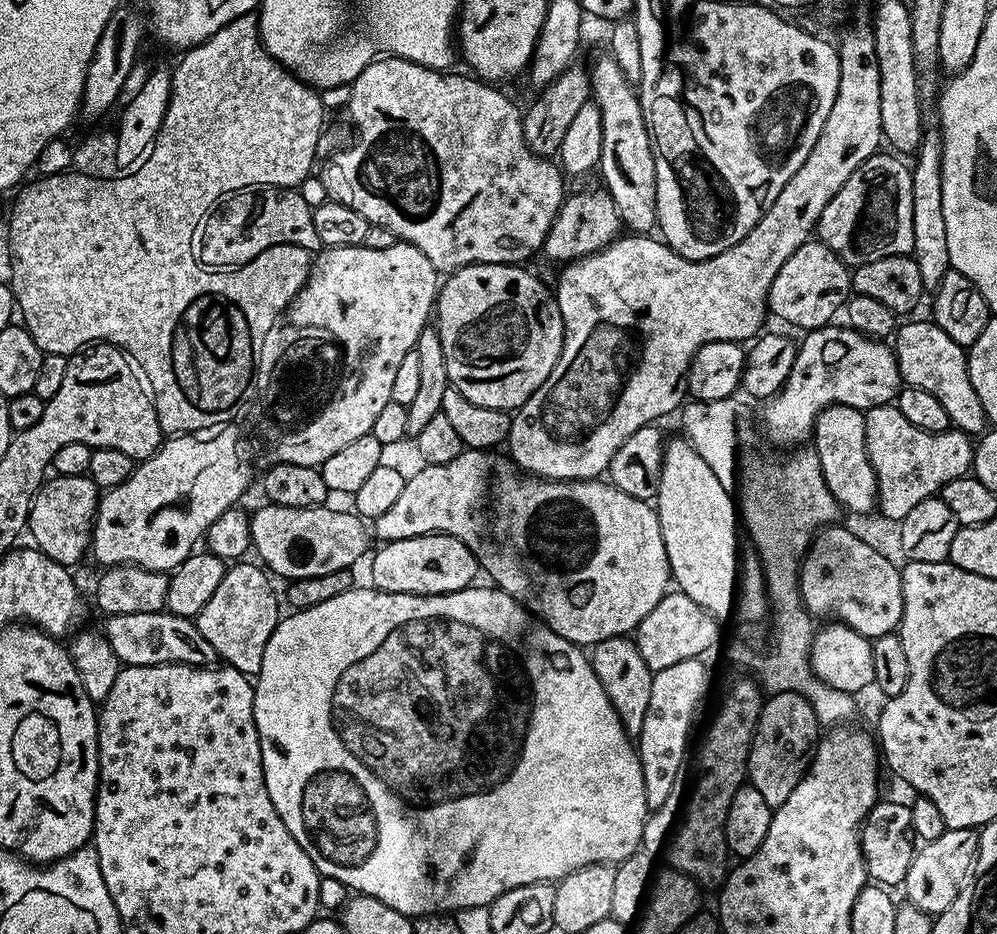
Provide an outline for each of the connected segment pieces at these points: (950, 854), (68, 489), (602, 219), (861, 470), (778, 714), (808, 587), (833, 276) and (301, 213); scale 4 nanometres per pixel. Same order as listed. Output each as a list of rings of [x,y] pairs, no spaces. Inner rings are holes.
[[[949,828],[942,838],[921,843],[913,851],[902,885],[904,900],[933,918],[945,912],[958,898],[973,871],[980,850],[980,834],[975,828]],[[969,872],[969,876],[968,876]]]
[[[53,475],[51,479],[45,479],[32,498],[26,532],[29,537],[32,535],[31,543],[41,552],[45,552],[51,560],[65,566],[73,566],[72,564],[78,563],[83,556],[89,555],[92,543],[92,522],[96,518],[96,506],[100,502],[101,493],[89,476]]]
[[[604,186],[598,188],[588,188],[585,192],[576,192],[567,197],[563,206],[558,210],[554,218],[554,226],[550,226],[550,234],[546,234],[546,242],[542,249],[543,255],[548,255],[550,259],[557,260],[557,265],[563,266],[573,260],[581,260],[583,256],[589,256],[611,244],[613,240],[621,235],[622,225],[620,215],[615,208],[611,194]]]
[[[832,404],[824,408],[816,416],[816,424],[812,427],[811,447],[818,454],[818,462],[822,462],[822,474],[826,478],[826,486],[830,486],[830,494],[839,502],[841,509],[852,512],[868,512],[877,507],[876,475],[874,466],[870,466],[870,458],[866,454],[866,422],[864,412],[845,404]]]
[[[776,690],[765,699],[750,746],[746,780],[754,786],[754,790],[758,790],[758,794],[762,794],[762,798],[766,798],[772,809],[782,806],[782,802],[790,798],[794,786],[798,786],[803,778],[818,743],[816,728],[816,715],[805,696],[797,692]]]
[[[829,526],[820,529],[800,562],[800,593],[808,615],[813,618],[835,618],[858,634],[875,638],[896,632],[902,618],[902,578],[900,568],[892,565],[878,549],[855,536],[848,528]]]
[[[813,238],[798,246],[790,258],[778,270],[768,295],[768,310],[774,317],[793,324],[796,328],[811,330],[823,328],[833,323],[832,315],[847,305],[852,292],[852,274],[849,265],[845,264],[830,246],[818,238]]]
[[[261,186],[255,190],[233,192],[204,217],[196,244],[198,259],[205,269],[213,270],[240,268],[279,244],[293,244],[296,247],[293,249],[308,254],[319,253],[322,245],[314,226],[312,209],[295,188]]]

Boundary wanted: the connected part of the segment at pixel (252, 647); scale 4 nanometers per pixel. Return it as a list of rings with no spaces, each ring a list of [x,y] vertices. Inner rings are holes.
[[[236,562],[225,571],[218,590],[202,606],[195,616],[202,638],[214,646],[217,657],[227,667],[238,670],[242,675],[255,678],[260,674],[262,654],[266,654],[266,642],[274,634],[277,624],[282,619],[280,604],[276,601],[276,592],[272,589],[273,581],[269,573],[259,563]]]

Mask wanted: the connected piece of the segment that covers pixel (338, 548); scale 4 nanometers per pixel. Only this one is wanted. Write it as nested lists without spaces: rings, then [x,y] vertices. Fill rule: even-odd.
[[[265,503],[263,507],[264,508],[258,509],[257,512],[253,511],[251,513],[252,521],[250,522],[250,534],[252,535],[252,548],[254,549],[254,552],[257,552],[257,554],[260,555],[260,557],[258,557],[259,563],[263,565],[273,577],[285,576],[285,581],[288,582],[301,580],[302,578],[318,578],[318,574],[334,574],[334,570],[349,570],[353,567],[352,564],[358,563],[364,555],[364,559],[369,555],[370,547],[368,548],[368,532],[370,536],[370,528],[361,517],[356,515],[355,511],[348,510],[348,512],[339,512],[338,509],[332,508],[333,506],[321,506],[319,508],[291,508],[290,506],[278,506],[277,504],[269,503]]]

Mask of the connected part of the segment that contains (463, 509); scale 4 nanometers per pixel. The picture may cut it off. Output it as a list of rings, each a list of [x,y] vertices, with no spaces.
[[[470,448],[458,454],[458,458],[441,464],[424,464],[420,466],[413,476],[409,475],[402,486],[402,494],[374,522],[374,532],[381,537],[381,541],[401,540],[402,538],[414,538],[415,536],[429,536],[431,532],[441,532],[443,536],[458,538],[476,556],[477,565],[488,571],[488,576],[493,585],[501,588],[506,594],[516,599],[516,603],[523,604],[529,612],[535,614],[554,634],[566,638],[570,643],[577,646],[591,646],[602,642],[606,638],[615,636],[628,636],[635,633],[636,628],[646,618],[646,614],[654,606],[658,605],[665,593],[669,591],[672,571],[670,562],[666,558],[666,546],[662,542],[660,523],[655,507],[647,500],[630,498],[630,494],[622,494],[607,479],[595,480],[545,480],[542,476],[525,474],[517,468],[514,461],[507,455],[496,450],[481,450]]]

